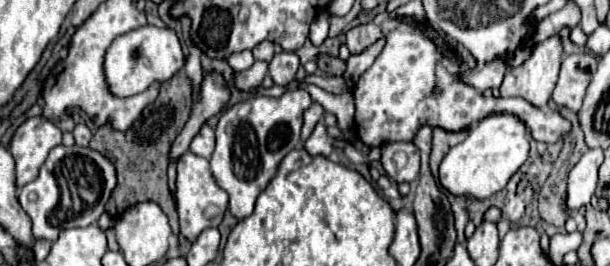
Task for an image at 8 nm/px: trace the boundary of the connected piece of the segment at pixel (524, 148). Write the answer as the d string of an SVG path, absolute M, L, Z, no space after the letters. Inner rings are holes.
M489 115L479 121L467 139L455 145L439 165L439 183L455 197L487 199L501 191L529 155L529 135L513 115Z

